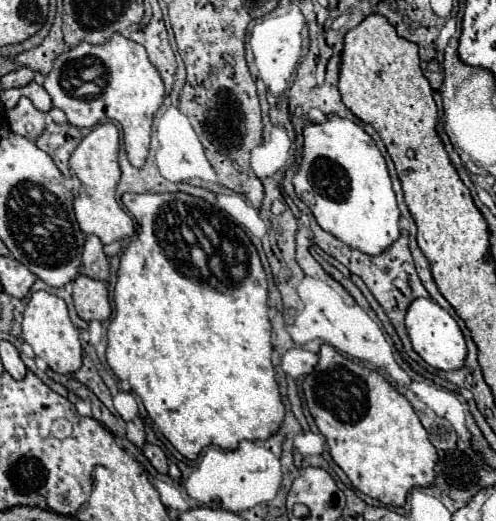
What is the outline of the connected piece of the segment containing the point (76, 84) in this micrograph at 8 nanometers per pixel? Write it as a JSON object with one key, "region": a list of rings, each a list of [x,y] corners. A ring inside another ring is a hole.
{"region":[[[113,34],[111,42],[103,46],[81,42],[77,48],[71,48],[55,60],[43,86],[49,92],[53,106],[63,110],[73,126],[91,128],[103,120],[117,120],[123,126],[129,162],[135,168],[145,164],[149,154],[151,122],[163,104],[165,86],[141,44],[131,42],[121,34]]]}

